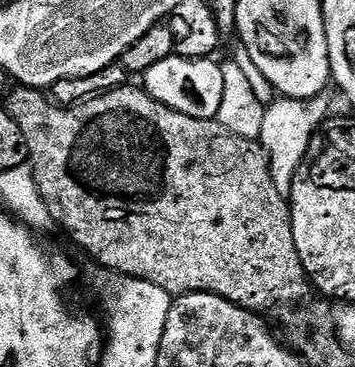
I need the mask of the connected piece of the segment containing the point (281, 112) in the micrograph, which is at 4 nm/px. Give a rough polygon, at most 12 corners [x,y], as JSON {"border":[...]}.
{"border":[[332,93],[281,96],[265,109],[258,141],[286,198]]}

